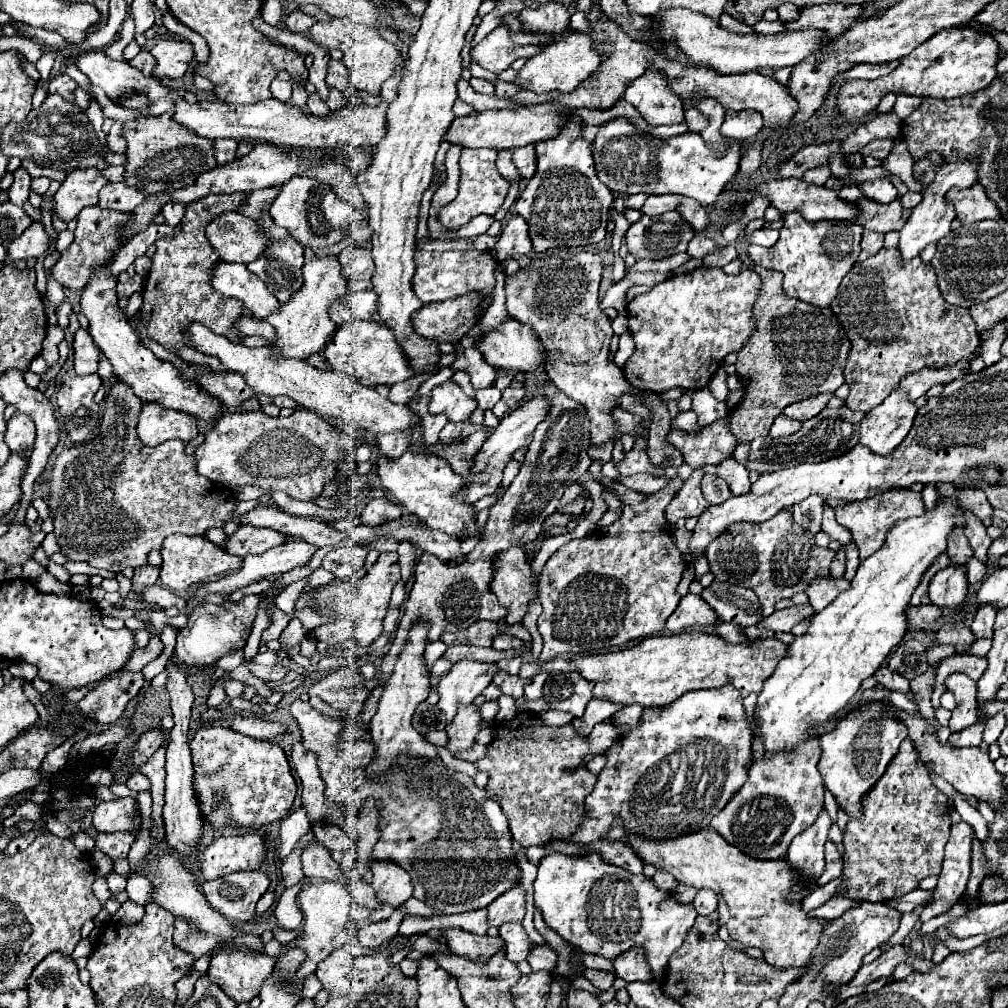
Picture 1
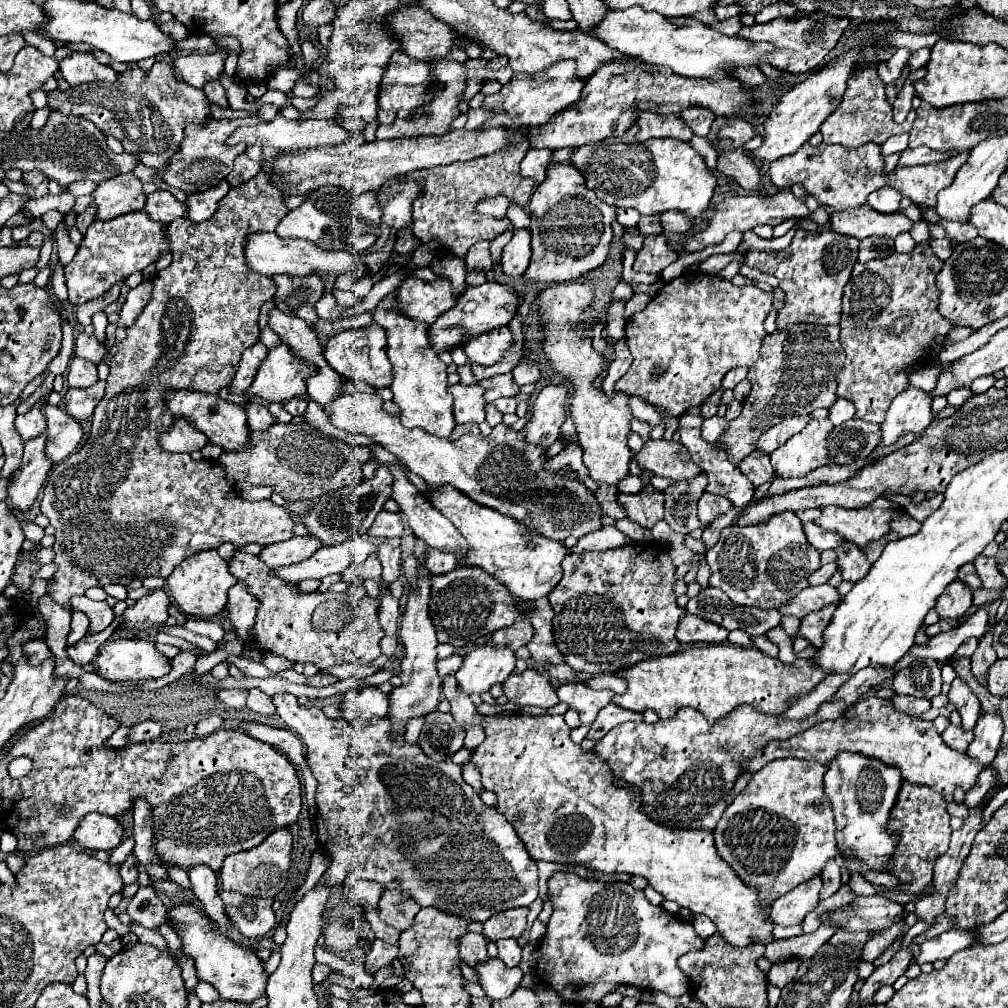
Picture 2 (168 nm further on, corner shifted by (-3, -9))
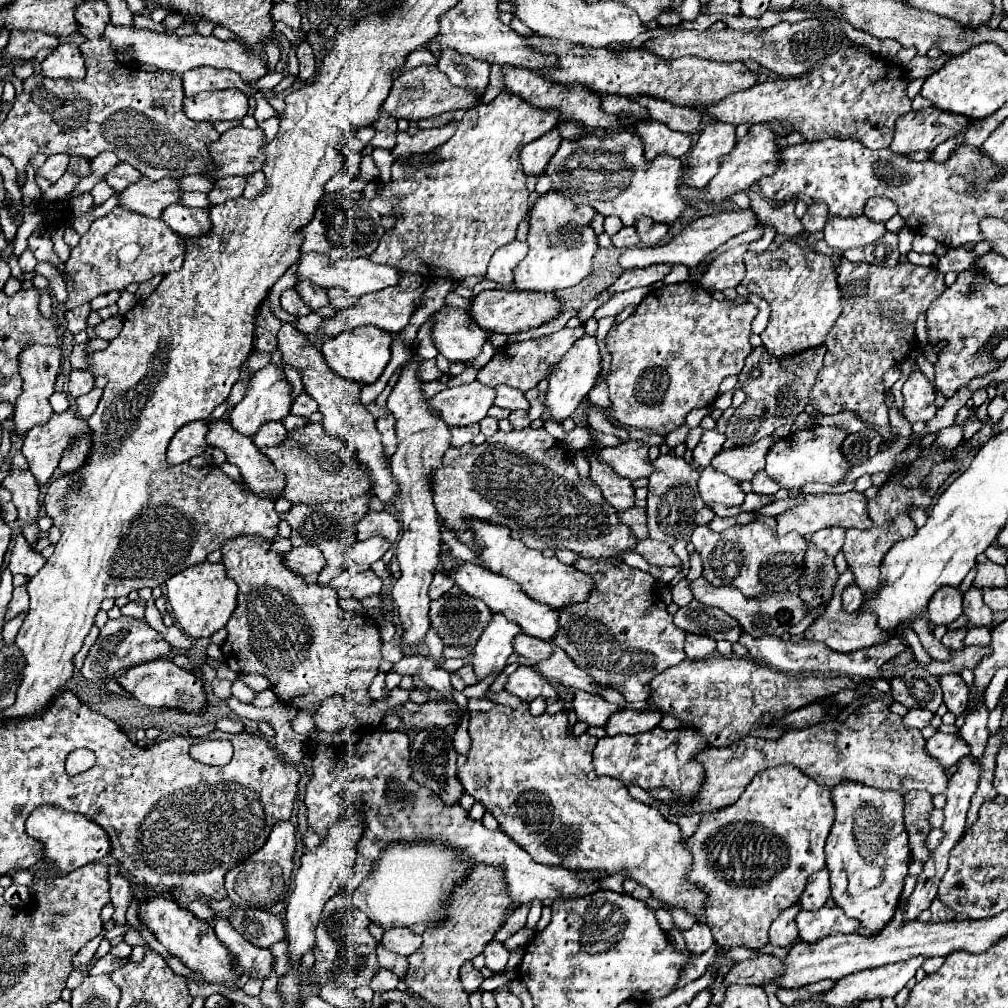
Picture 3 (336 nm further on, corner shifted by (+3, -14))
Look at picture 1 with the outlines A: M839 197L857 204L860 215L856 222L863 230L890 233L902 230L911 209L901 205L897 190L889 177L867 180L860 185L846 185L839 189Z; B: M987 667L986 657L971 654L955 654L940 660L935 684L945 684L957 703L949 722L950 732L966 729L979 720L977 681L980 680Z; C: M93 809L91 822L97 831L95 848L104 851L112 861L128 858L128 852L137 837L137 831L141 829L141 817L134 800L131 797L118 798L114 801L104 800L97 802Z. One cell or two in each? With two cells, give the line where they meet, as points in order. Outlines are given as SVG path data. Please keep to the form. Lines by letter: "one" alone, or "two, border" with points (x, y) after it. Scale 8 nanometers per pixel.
A: two, border (857, 186), (866, 196), (877, 202), (885, 203), (897, 198)
B: two, border (976, 681), (962, 672), (953, 672), (944, 681), (945, 683)
C: two, border (136, 831), (116, 832), (97, 833)

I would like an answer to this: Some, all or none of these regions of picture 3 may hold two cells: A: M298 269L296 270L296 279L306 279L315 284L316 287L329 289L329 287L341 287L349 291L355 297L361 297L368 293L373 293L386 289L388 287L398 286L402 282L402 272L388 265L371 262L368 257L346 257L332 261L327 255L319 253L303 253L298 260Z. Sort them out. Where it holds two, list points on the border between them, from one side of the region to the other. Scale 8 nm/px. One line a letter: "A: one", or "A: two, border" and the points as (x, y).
A: one

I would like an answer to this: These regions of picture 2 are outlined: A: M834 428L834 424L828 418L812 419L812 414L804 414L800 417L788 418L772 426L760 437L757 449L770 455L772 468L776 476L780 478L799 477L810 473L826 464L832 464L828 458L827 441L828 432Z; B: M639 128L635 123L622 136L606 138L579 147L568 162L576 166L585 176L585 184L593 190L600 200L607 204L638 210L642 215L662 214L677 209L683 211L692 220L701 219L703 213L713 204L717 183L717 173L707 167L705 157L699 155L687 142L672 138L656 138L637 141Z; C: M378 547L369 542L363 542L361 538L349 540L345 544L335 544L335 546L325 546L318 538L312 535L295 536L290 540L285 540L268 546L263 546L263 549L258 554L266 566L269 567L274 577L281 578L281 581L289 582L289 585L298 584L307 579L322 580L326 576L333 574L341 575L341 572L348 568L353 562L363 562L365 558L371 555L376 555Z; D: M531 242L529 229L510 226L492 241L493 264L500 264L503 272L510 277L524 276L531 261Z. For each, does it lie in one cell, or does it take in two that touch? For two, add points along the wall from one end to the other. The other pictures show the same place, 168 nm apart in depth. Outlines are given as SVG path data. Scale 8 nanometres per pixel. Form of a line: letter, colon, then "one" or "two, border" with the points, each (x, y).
A: two, border (811, 418), (797, 433), (791, 435), (770, 455)
B: one
C: two, border (321, 544), (305, 559), (294, 561), (291, 564), (279, 565), (271, 570)
D: two, border (514, 229), (512, 235), (502, 248), (499, 256), (500, 263)

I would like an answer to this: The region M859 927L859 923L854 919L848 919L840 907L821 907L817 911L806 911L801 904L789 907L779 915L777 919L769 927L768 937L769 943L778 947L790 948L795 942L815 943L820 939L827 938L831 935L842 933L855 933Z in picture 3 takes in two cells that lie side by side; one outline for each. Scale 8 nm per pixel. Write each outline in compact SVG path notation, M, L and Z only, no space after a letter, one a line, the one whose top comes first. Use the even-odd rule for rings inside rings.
M801 904L789 907L771 923L768 931L769 943L778 947L790 948L799 941L795 917L800 909L802 909Z
M821 907L817 911L800 909L795 917L798 928L798 940L805 943L815 943L820 939L842 933L855 933L859 923L848 919L840 907Z

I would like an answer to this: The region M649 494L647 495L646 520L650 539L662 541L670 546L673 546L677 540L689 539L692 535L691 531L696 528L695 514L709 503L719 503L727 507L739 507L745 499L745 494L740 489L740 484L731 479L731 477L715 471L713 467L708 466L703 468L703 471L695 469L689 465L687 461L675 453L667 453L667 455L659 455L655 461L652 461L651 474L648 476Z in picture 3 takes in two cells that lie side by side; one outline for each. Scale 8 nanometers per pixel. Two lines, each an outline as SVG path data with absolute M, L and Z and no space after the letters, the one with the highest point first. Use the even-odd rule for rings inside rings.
M675 453L659 455L652 461L651 474L648 476L649 494L647 495L646 520L650 539L662 541L673 546L677 540L689 539L696 528L695 514L706 506L699 494L698 480L700 471Z
M708 466L700 471L699 494L705 504L719 503L727 507L739 507L745 499L740 484L731 477Z

